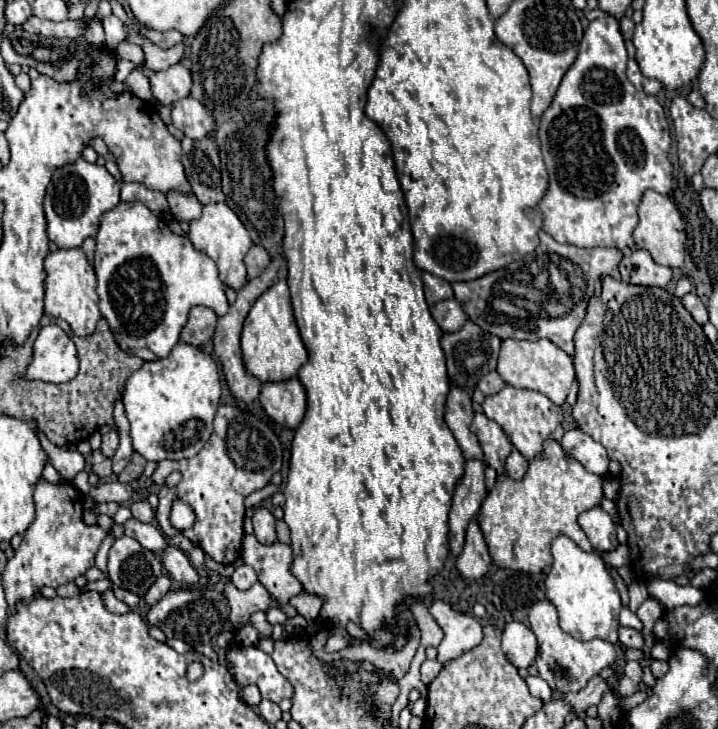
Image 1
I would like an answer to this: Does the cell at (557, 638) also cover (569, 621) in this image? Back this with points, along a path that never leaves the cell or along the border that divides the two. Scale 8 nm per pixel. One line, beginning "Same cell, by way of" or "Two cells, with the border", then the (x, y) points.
Two cells, with the border (543, 597), (552, 602), (556, 607), (559, 614), (559, 625), (564, 632), (571, 634), (578, 640), (590, 641), (594, 640), (594, 638), (604, 640)

